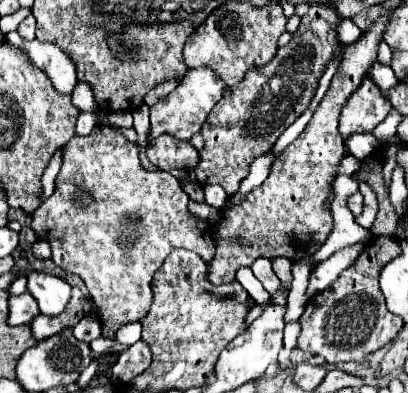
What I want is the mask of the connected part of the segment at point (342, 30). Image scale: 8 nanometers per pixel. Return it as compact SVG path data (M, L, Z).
M342 19L336 33L338 33L340 43L352 43L360 35L360 29L350 19Z

